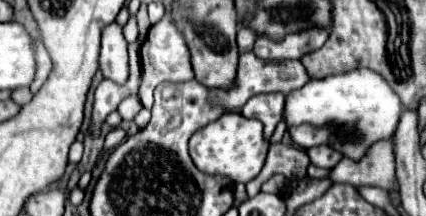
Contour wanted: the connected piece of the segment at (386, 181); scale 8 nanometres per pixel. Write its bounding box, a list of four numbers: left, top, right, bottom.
[329,137,395,190]

